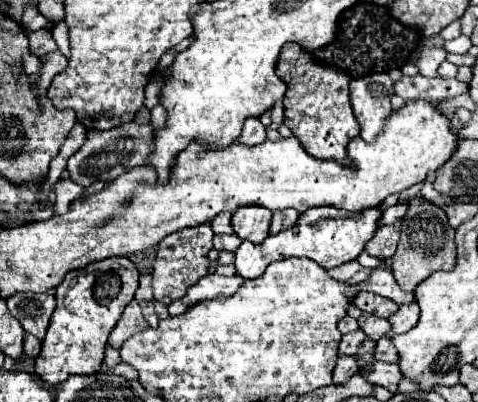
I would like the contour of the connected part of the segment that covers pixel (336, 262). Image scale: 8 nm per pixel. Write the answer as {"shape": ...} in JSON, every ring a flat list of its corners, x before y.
{"shape":[[369,208,363,212,343,212,343,216,337,218,321,218,317,224,307,224,307,220,301,216,301,220,275,236,269,236,261,244,253,244,243,240,241,246,235,250,235,274,241,278,257,278,265,272,265,268,271,262,291,258,291,256,305,256,315,260,317,264,323,264,323,268,335,268,349,260,355,260,363,246,373,238,377,230,377,222,381,218,381,212,377,208]]}

